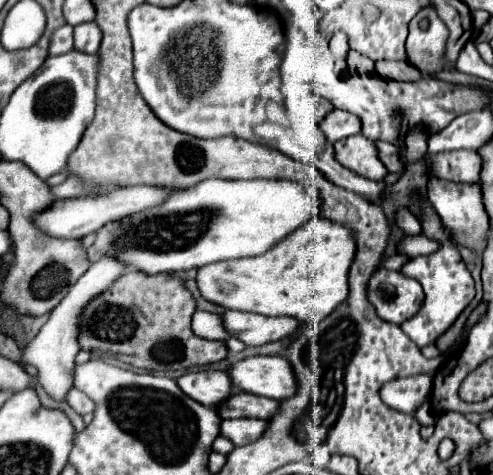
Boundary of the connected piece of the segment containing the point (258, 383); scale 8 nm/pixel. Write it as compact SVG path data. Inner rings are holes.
M254 356L230 368L232 382L250 394L286 400L296 394L298 382L292 364L282 356Z

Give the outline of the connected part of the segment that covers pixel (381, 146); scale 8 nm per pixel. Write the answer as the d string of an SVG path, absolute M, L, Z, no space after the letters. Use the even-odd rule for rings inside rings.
M376 142L378 152L380 152L380 160L386 164L388 172L402 172L404 162L398 156L398 148L388 144L388 142Z

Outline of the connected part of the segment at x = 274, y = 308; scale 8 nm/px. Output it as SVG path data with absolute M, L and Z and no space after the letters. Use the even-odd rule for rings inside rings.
M324 218L310 220L266 254L240 260L222 260L198 270L202 296L230 310L264 316L292 316L316 324L348 298L348 272L356 254L354 230Z

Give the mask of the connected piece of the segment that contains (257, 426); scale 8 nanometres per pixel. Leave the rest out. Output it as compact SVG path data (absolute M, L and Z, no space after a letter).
M244 418L244 420L224 420L222 422L222 434L230 438L236 446L256 442L264 430L266 430L266 420L258 418Z

